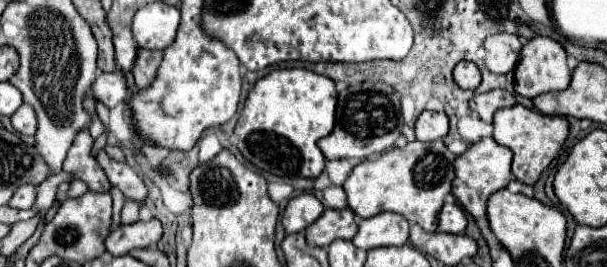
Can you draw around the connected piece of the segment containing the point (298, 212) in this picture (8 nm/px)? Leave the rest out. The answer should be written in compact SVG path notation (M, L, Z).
M302 193L288 201L282 215L282 225L286 233L304 231L322 215L322 211L324 211L324 205L312 193Z

